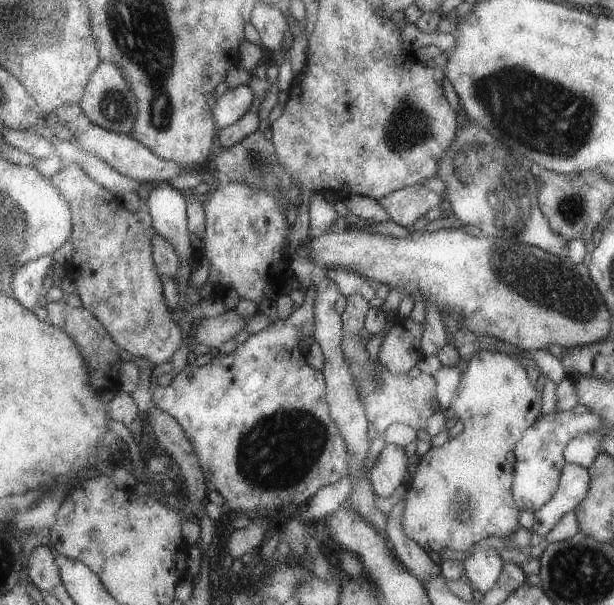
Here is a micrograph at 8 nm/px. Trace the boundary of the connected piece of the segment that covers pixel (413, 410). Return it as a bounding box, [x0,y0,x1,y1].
[340,293,436,435]

